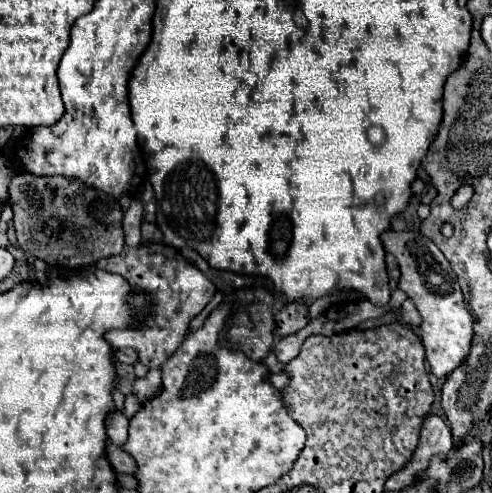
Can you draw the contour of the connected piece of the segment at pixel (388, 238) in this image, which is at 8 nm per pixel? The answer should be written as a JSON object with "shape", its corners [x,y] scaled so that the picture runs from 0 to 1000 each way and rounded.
{"shape":[[[785,467],[772,487],[785,511],[805,519],[805,531],[813,540],[809,584],[825,592],[825,600],[841,613],[846,629],[858,641],[854,686],[866,710],[866,730],[882,763],[911,763],[947,730],[955,714],[955,690],[963,682],[963,645],[943,621],[943,600],[927,568],[927,556],[915,544],[902,515],[890,507],[890,499],[854,471]]]}

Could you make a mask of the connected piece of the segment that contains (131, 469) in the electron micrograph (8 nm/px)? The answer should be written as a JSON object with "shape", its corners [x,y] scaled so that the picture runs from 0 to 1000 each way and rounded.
{"shape":[[[220,901],[220,933],[224,933],[224,941],[228,941],[228,949],[244,961],[244,957],[252,957],[252,961],[264,961],[264,966],[272,966],[276,961],[276,937],[272,937],[272,929],[264,929],[264,921],[256,921],[248,909],[240,909],[240,905],[232,905],[232,901]]]}

